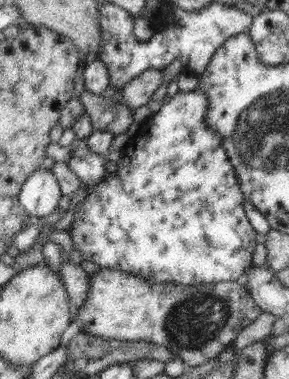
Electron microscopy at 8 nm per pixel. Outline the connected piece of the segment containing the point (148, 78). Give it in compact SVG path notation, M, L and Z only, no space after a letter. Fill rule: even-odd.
M150 68L128 82L128 85L120 89L122 103L130 109L136 110L141 105L147 105L156 90L162 87L163 79L161 70Z

